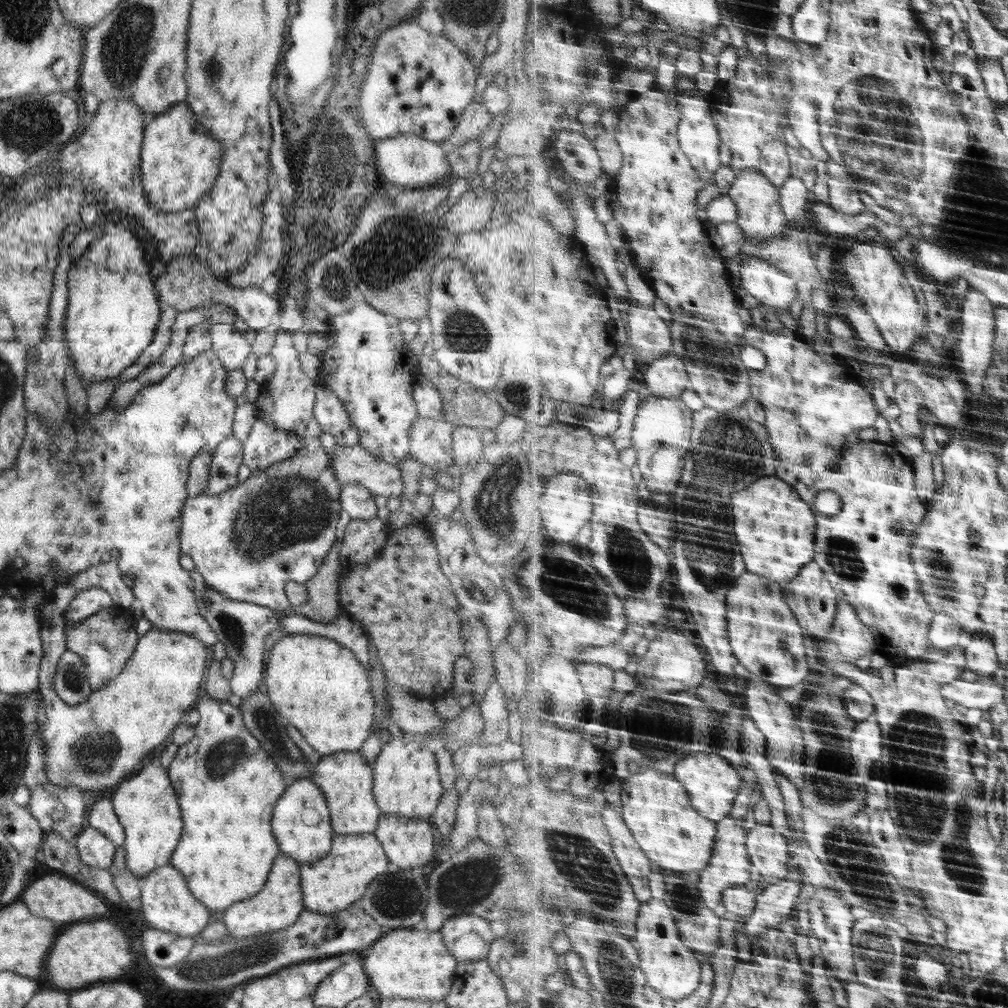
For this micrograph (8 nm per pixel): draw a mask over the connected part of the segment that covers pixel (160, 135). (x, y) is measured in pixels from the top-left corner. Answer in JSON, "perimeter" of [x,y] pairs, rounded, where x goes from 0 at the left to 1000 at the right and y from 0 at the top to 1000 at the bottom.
{"perimeter":[[[177,100],[161,112],[155,112],[149,123],[143,127],[139,166],[141,166],[141,184],[143,193],[149,197],[149,203],[159,209],[181,209],[194,204],[200,193],[210,187],[218,163],[222,157],[222,144],[202,126],[188,108],[185,100]]]}

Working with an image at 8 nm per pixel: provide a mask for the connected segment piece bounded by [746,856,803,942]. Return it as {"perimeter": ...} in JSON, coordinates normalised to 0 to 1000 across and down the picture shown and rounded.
{"perimeter":[[[786,849],[785,864],[779,875],[769,879],[762,879],[755,888],[752,889],[750,904],[746,906],[741,917],[742,931],[747,935],[752,929],[758,927],[762,921],[774,921],[778,913],[784,913],[790,908],[790,896],[794,892],[794,885],[797,879],[794,877],[794,861]]]}

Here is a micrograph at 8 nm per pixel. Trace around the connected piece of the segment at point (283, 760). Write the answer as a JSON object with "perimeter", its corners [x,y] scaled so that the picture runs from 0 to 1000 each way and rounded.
{"perimeter":[[[258,682],[254,686],[250,686],[246,691],[239,694],[237,701],[245,724],[257,734],[261,744],[266,744],[267,751],[274,755],[274,761],[278,761],[285,781],[298,772],[308,772],[310,764],[307,757],[303,754],[299,745],[290,737],[290,733],[286,731],[283,722],[284,715],[274,704],[274,701],[270,699],[270,695],[268,695],[262,684]]]}

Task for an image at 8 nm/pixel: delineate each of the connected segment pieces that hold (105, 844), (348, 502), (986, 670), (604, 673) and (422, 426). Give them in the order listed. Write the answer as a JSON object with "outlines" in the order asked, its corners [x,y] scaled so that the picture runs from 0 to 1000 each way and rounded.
{"outlines":[[[[87,819],[79,824],[73,838],[83,857],[100,862],[108,862],[111,859],[116,841],[103,826],[96,824],[95,821]]],[[[347,479],[338,483],[338,506],[343,507],[348,515],[367,516],[373,513],[372,492],[358,480]]],[[[970,631],[960,643],[960,663],[974,673],[982,673],[992,663],[988,639],[982,631]]],[[[575,656],[571,660],[584,692],[588,690],[605,691],[607,689],[609,669],[611,669],[609,663],[597,659],[597,657]]],[[[413,414],[407,424],[407,448],[415,458],[431,466],[442,465],[449,458],[450,422],[438,416]]]]}

